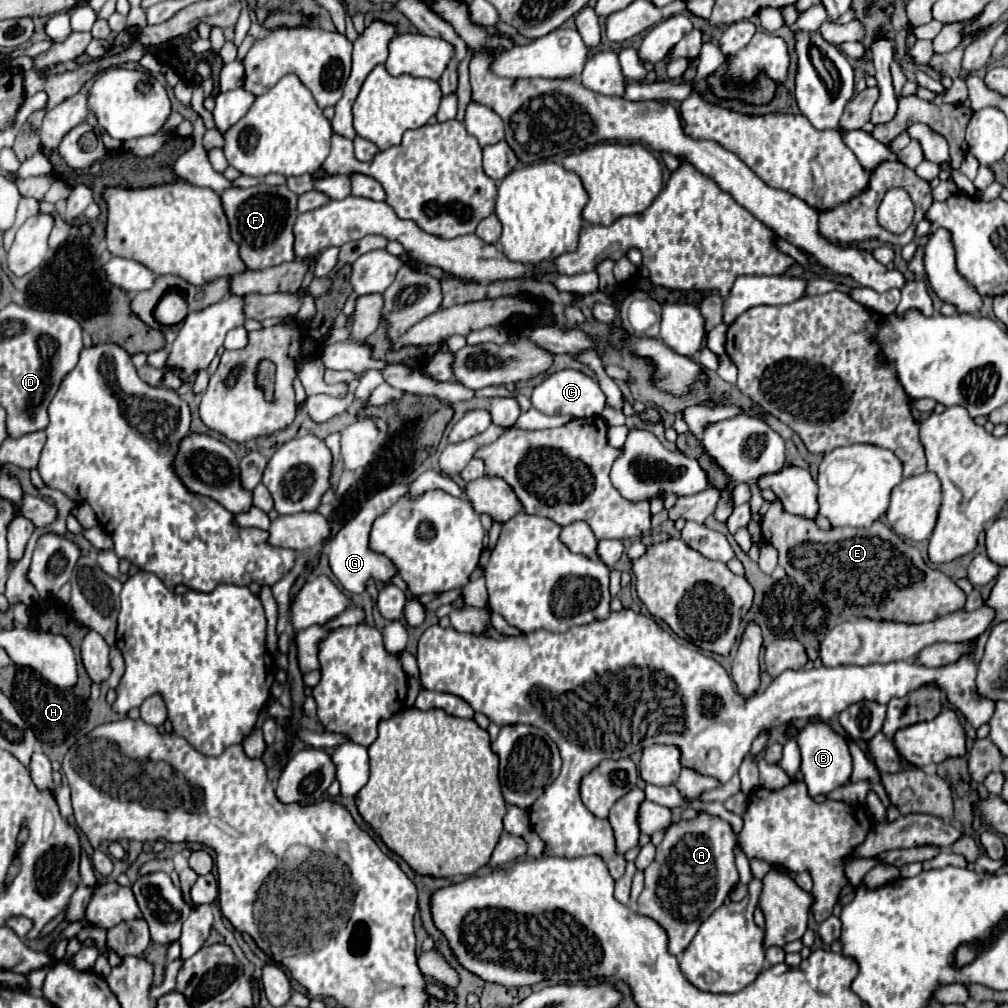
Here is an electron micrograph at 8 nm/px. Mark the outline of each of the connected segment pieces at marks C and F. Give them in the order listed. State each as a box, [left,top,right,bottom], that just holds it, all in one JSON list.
[[532,369,606,417],[220,181,298,271]]

